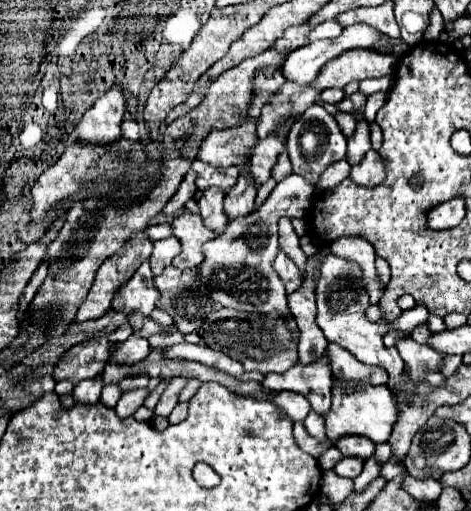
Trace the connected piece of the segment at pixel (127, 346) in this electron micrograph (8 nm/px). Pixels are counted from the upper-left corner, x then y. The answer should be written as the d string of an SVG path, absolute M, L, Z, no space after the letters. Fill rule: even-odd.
M127 338L123 344L119 344L113 354L111 354L111 362L119 364L119 366L133 366L141 360L145 360L151 354L151 346L145 338Z

